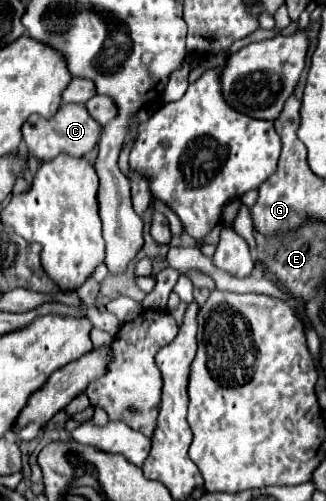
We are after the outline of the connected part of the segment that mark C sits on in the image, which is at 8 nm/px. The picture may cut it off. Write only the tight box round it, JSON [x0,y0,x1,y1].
[22,104,100,160]

